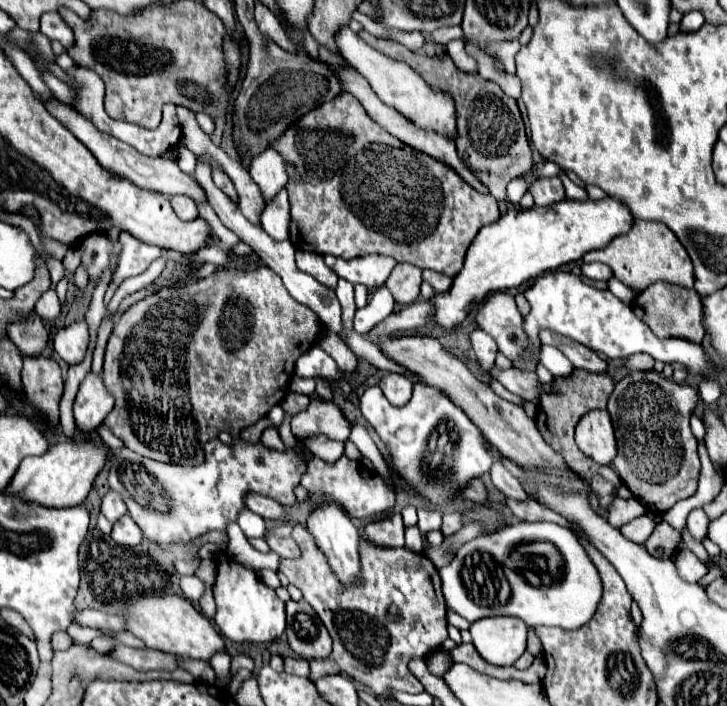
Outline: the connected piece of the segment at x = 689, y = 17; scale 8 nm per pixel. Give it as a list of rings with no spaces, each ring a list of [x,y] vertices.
[[[691,11],[691,13],[685,13],[685,15],[683,15],[681,25],[679,25],[679,31],[681,31],[681,33],[693,33],[693,31],[697,31],[703,23],[705,23],[703,15],[701,15],[699,11]]]

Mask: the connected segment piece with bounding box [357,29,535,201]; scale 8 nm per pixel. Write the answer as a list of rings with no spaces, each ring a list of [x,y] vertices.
[[[365,29],[357,33],[367,45],[373,49],[381,51],[383,55],[403,61],[409,67],[413,67],[431,87],[437,87],[441,91],[451,93],[457,105],[457,131],[459,137],[455,139],[457,153],[461,161],[471,169],[471,173],[489,189],[489,193],[497,201],[505,201],[505,187],[511,179],[527,173],[535,163],[531,155],[531,145],[525,135],[525,123],[521,119],[521,111],[517,107],[517,99],[509,97],[503,93],[503,89],[493,83],[483,79],[477,73],[465,73],[455,67],[451,57],[439,55],[439,57],[427,57],[427,55],[417,55],[403,47],[401,43],[387,41],[387,39],[377,39]]]

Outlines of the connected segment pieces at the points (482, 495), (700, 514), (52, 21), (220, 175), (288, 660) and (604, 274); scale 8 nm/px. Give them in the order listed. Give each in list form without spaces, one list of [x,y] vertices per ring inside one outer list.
[[[479,477],[477,479],[471,479],[469,485],[459,493],[459,497],[473,499],[479,505],[487,505],[487,489],[485,489],[485,485],[483,485],[483,481]]]
[[[695,509],[689,513],[689,519],[687,519],[687,529],[691,533],[693,539],[703,539],[705,533],[707,533],[707,525],[709,525],[709,519],[705,515],[703,509]]]
[[[59,13],[41,15],[41,33],[45,33],[49,39],[57,39],[65,49],[73,47],[73,31],[69,29],[69,25],[65,25]]]
[[[213,169],[213,181],[215,181],[215,185],[217,185],[217,187],[227,195],[227,197],[231,197],[233,201],[237,201],[235,185],[233,185],[231,177],[229,177],[223,169]]]
[[[283,657],[285,659],[285,671],[289,675],[299,675],[299,677],[309,677],[309,661],[297,657]]]
[[[585,263],[583,267],[583,275],[587,275],[587,277],[591,277],[591,279],[611,279],[613,277],[613,271],[611,271],[611,267],[609,265],[605,265],[605,263]]]

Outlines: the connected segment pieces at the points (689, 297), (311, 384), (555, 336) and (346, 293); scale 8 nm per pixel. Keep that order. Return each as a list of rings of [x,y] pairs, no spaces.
[[[657,281],[635,297],[635,305],[645,309],[643,321],[659,337],[685,337],[685,339],[699,341],[699,343],[705,337],[703,305],[701,305],[701,299],[695,289],[685,289],[681,285],[669,285],[665,281]]]
[[[296,375],[292,376],[289,389],[298,394],[305,394],[310,396],[315,392],[316,378],[298,378]]]
[[[541,329],[541,343],[561,349],[565,353],[565,357],[579,369],[599,373],[609,367],[609,363],[601,361],[593,349],[589,349],[585,345],[577,345],[575,341],[569,341],[567,337],[561,337],[559,333],[549,333],[549,329]]]
[[[339,279],[339,285],[337,285],[337,299],[341,303],[341,309],[343,309],[343,327],[345,331],[351,331],[353,329],[353,315],[355,315],[355,301],[353,301],[353,283],[345,281],[345,279]]]

